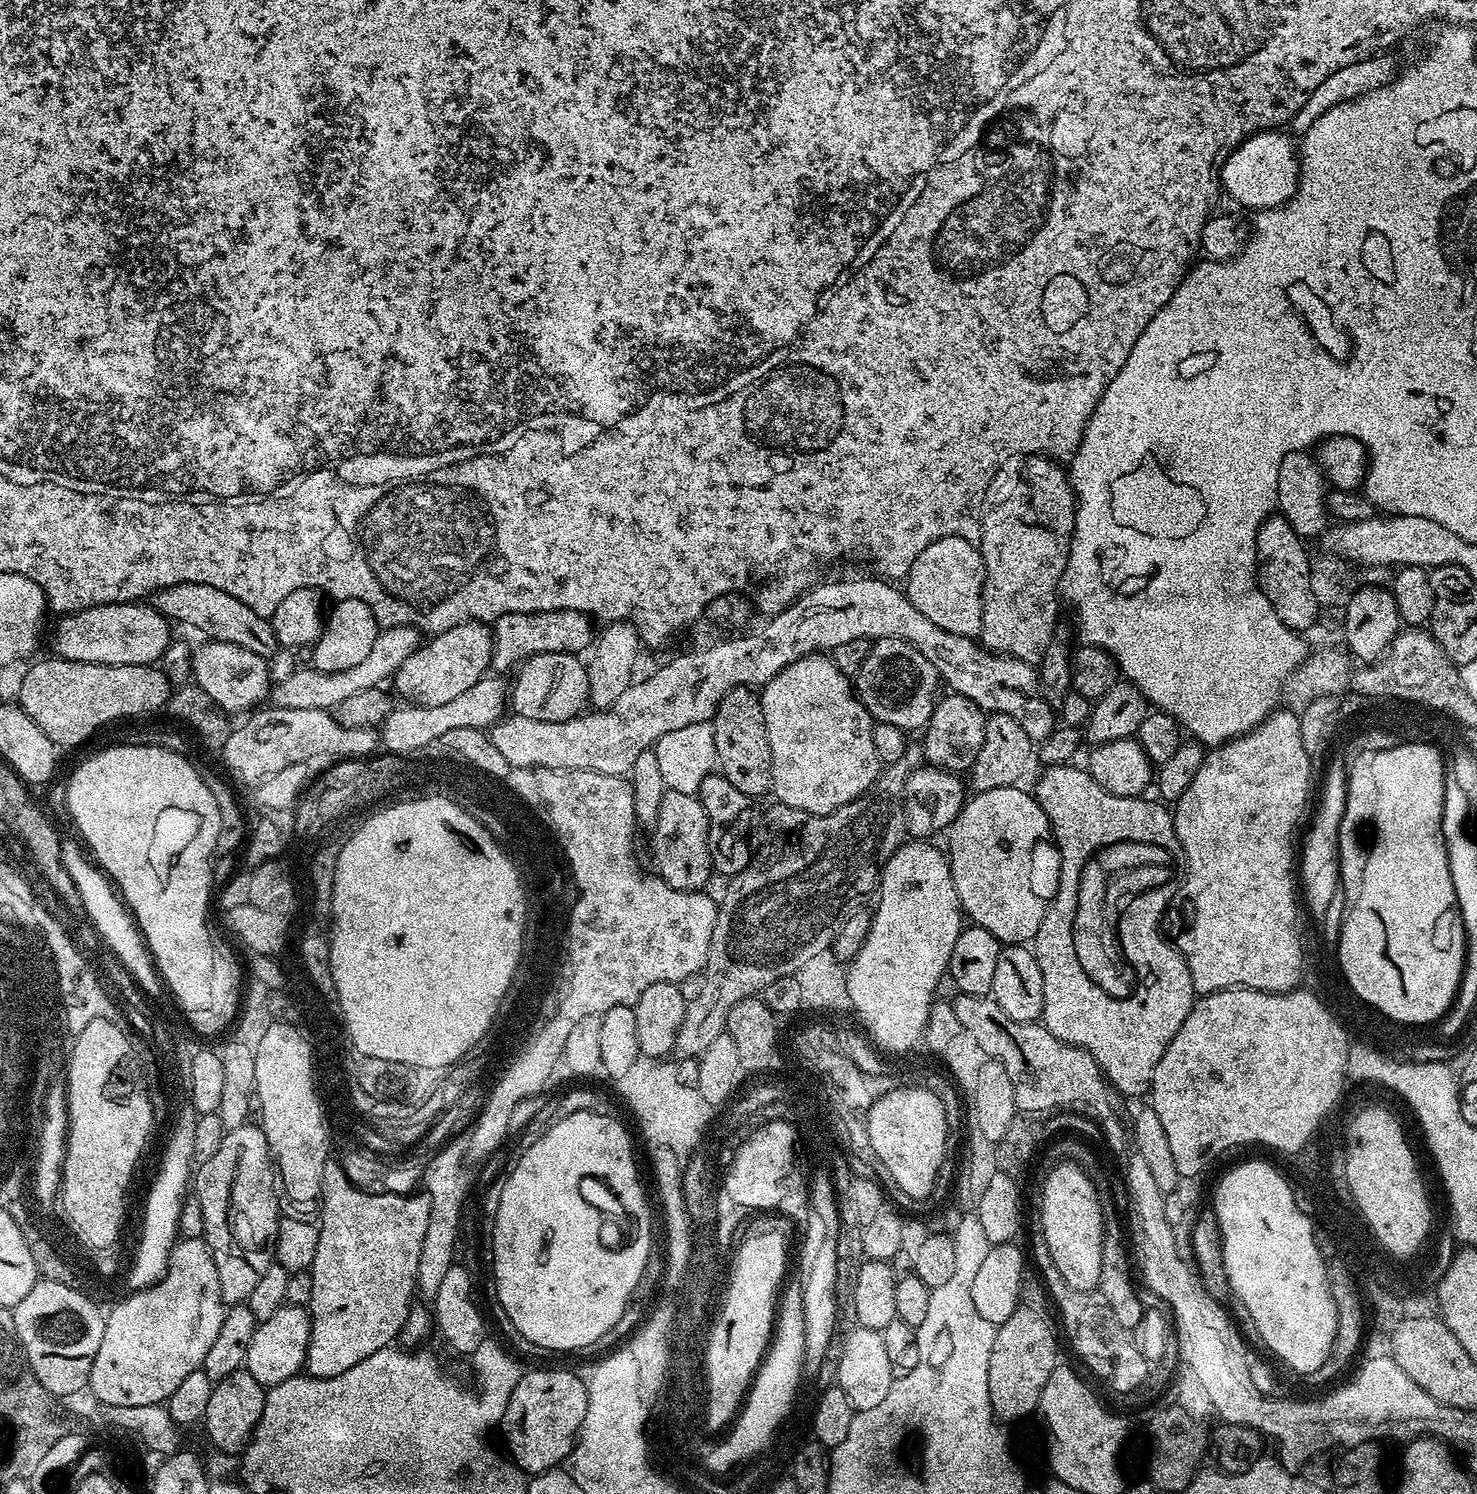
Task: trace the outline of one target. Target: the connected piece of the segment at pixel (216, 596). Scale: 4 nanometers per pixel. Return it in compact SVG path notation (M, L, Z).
M178 583L153 593L150 604L169 621L188 624L201 630L207 639L242 646L264 659L270 659L280 648L272 623L267 617L258 615L240 599L218 590L217 587L205 583Z

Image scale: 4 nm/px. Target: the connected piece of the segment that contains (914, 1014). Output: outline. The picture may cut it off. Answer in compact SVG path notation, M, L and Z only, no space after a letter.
M905 842L897 848L896 853L891 856L887 864L884 866L883 872L880 874L880 883L878 885L878 897L880 901L876 904L876 912L871 913L872 925L868 931L866 942L862 946L862 950L856 959L851 961L850 967L847 969L848 978L848 999L847 1003L852 1004L852 1008L856 1011L858 1019L864 1023L863 1031L867 1033L875 1043L879 1045L885 1052L908 1052L916 1043L920 1044L922 1037L925 1035L925 1028L928 1025L929 1017L934 1011L934 999L932 995L936 992L936 987L940 984L940 979L945 979L948 963L950 962L950 950L954 950L954 942L958 942L958 934L962 930L962 923L960 924L960 916L962 920L962 909L960 906L960 899L954 890L954 878L952 877L952 868L948 864L948 857L943 851L940 852L932 844L924 844L928 842Z

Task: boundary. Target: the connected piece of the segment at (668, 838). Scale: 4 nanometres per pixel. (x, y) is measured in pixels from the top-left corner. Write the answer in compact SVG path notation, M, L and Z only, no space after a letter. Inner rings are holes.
M673 788L665 790L662 806L658 806L658 822L650 830L650 836L656 858L655 871L660 879L683 892L698 892L709 887L708 879L714 876L714 869L708 849L708 819L699 795L682 794Z

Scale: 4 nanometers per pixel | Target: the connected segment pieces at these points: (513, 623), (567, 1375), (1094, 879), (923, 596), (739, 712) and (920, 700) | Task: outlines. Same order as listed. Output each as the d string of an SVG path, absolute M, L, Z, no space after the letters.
M554 610L553 612L515 612L502 614L491 625L492 663L491 671L504 674L507 668L515 669L517 665L530 656L546 654L549 658L557 652L584 654L592 647L594 639L593 621L582 612L574 610Z
M544 1368L541 1372L525 1371L506 1402L506 1410L498 1428L504 1431L503 1443L507 1444L540 1444L540 1448L532 1448L532 1452L540 1452L540 1456L520 1456L520 1460L540 1460L540 1464L524 1464L520 1471L525 1474L545 1472L561 1463L560 1459L569 1455L574 1444L574 1437L579 1433L584 1415L588 1409L588 1392L580 1392L585 1384L581 1377L572 1372L551 1372Z
M1121 839L1096 845L1084 857L1076 881L1075 912L1072 913L1071 939L1085 980L1098 986L1110 998L1112 994L1140 992L1140 972L1130 960L1130 912L1154 912L1163 921L1166 913L1160 908L1160 844L1154 840Z
M943 536L936 540L910 566L906 577L906 595L914 610L926 614L934 626L942 626L950 634L959 636L979 637L984 613L984 559L980 557L979 547L971 539L963 536Z
M751 687L730 690L720 699L710 723L714 730L714 750L720 775L734 782L734 786L750 798L767 797L772 787L772 759L759 695Z
M882 638L869 647L862 670L854 677L854 691L873 721L905 730L923 729L932 716L938 677L934 666L912 644L898 638Z

